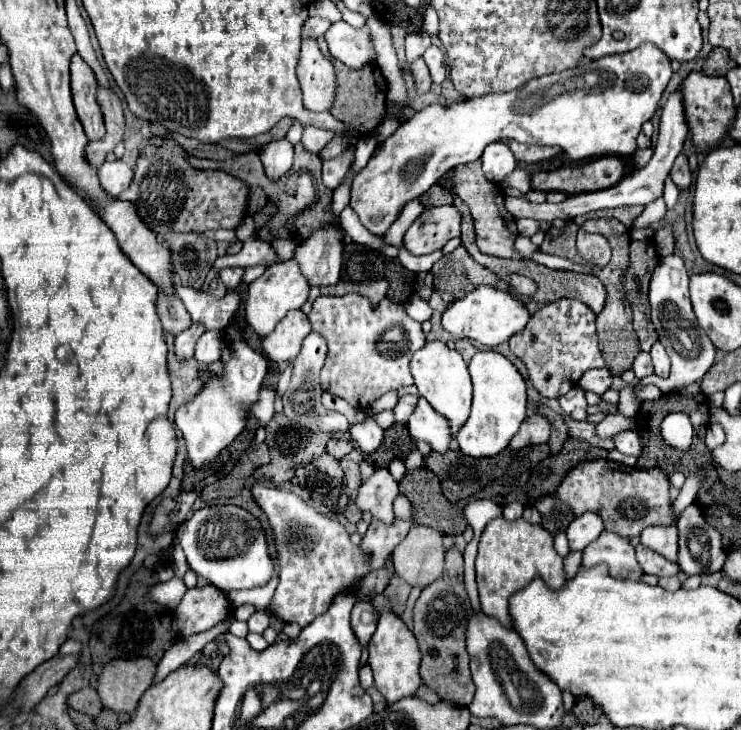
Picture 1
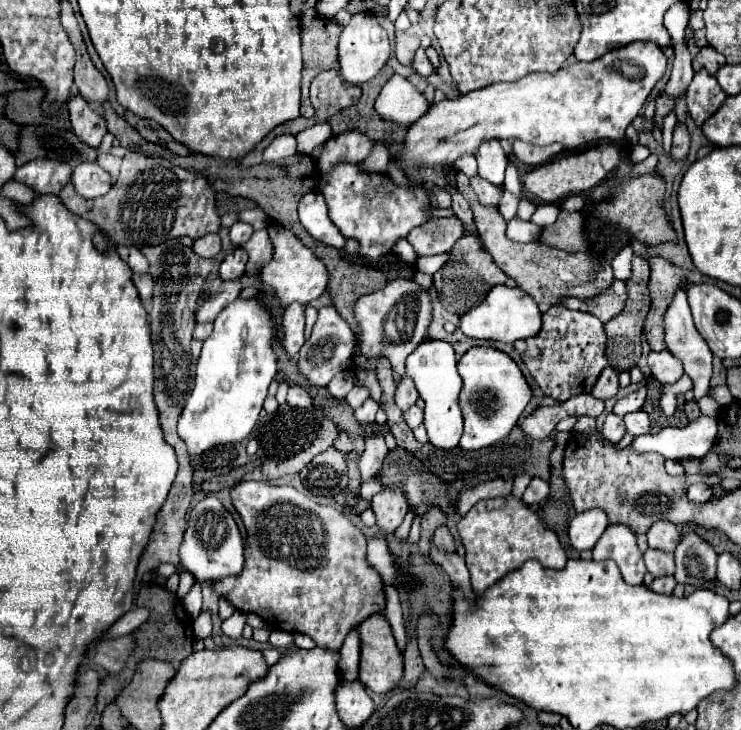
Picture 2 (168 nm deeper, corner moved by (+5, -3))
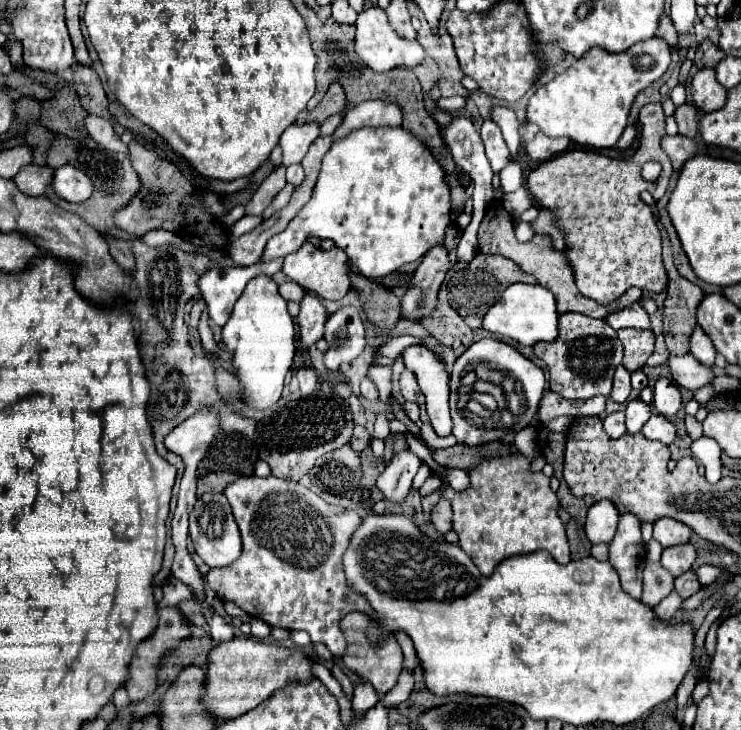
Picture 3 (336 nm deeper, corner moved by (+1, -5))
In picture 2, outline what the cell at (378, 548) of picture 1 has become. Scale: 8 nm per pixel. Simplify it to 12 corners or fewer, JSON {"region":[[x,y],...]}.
{"region":[[384,488],[372,498],[382,534],[402,524],[408,502],[400,490]]}

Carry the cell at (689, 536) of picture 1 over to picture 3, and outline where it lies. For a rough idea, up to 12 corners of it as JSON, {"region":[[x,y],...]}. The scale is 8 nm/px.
{"region":[[694,570],[674,578],[682,600],[700,590]]}

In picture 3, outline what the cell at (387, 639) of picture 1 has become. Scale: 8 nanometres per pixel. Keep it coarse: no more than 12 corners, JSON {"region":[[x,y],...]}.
{"region":[[346,614],[342,660],[386,694],[402,672],[396,638],[380,648],[366,640],[370,618]]}

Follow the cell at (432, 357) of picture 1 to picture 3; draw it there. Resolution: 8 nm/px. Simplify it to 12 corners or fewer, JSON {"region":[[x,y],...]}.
{"region":[[428,346],[402,352],[438,436],[452,434],[446,364]]}

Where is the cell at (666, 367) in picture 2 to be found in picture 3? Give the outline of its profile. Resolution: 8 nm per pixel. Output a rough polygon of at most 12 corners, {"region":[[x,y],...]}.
{"region":[[670,356],[672,380],[698,390],[714,380],[714,370],[696,358]]}

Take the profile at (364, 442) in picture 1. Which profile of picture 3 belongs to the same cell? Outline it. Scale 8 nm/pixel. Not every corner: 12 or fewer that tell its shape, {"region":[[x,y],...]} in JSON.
{"region":[[370,376],[362,378],[360,390],[368,400],[378,400],[378,388]]}

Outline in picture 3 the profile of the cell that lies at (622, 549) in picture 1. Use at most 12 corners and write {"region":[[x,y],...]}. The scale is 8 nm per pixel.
{"region":[[622,514],[608,562],[640,600],[646,548],[640,520]]}

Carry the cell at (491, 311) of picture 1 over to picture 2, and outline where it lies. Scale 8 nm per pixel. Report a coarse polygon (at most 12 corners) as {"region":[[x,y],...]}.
{"region":[[494,286],[460,316],[468,338],[512,344],[538,334],[524,290]]}

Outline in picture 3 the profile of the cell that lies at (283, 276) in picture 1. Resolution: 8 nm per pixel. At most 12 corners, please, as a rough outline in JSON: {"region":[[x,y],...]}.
{"region":[[304,244],[282,272],[304,290],[342,300],[350,292],[348,256]]}

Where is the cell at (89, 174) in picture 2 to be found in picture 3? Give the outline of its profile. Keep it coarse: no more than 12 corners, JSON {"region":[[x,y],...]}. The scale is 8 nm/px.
{"region":[[72,166],[52,174],[54,192],[68,202],[92,194],[90,178]]}

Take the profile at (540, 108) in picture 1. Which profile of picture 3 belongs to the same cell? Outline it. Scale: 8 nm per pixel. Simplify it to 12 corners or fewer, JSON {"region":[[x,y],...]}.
{"region":[[664,38],[590,48],[528,100],[548,136],[612,148]]}

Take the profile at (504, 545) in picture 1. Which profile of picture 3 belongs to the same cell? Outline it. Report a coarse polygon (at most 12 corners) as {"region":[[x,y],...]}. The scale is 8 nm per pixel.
{"region":[[486,458],[452,498],[460,548],[488,576],[508,556],[570,562],[550,478]]}

